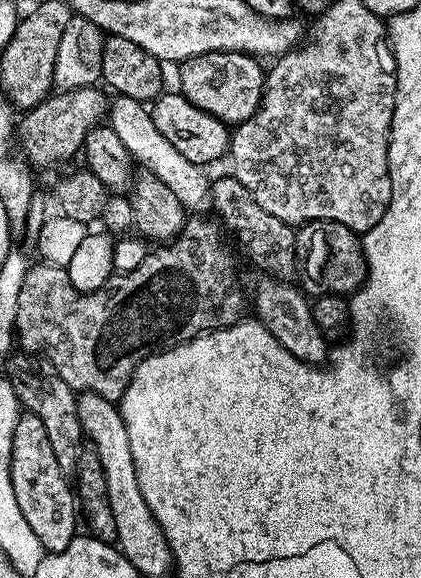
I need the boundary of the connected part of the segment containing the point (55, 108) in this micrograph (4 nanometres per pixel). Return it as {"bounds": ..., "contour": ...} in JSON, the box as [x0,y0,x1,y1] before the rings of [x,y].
{"bounds":[16,85,108,167],"contour":[[[97,85],[81,86],[55,93],[21,115],[16,138],[19,143],[22,141],[21,153],[31,167],[50,166],[83,149],[88,131],[103,121],[108,110],[108,98],[98,89]]]}

